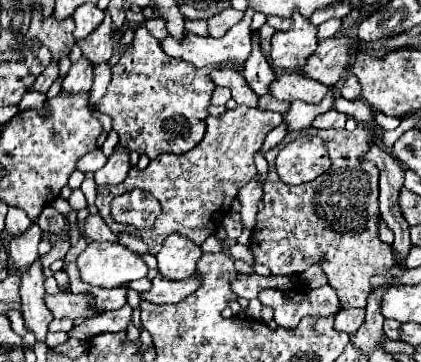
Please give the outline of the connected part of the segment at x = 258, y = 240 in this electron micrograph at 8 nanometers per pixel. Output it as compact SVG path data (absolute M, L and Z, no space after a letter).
M357 125L353 133L349 131L335 131L335 129L307 129L307 135L317 135L325 141L327 153L331 159L329 171L325 171L315 181L303 185L287 185L279 179L275 169L275 149L265 153L269 163L269 175L263 183L263 201L265 207L257 213L257 225L251 233L251 251L257 263L263 263L271 269L273 275L297 275L303 273L311 265L321 265L325 275L329 277L329 285L335 287L341 307L365 307L367 297L371 293L371 277L379 271L389 271L395 265L393 247L379 239L379 169L375 163L365 159L369 145L375 141L371 131L365 125Z

